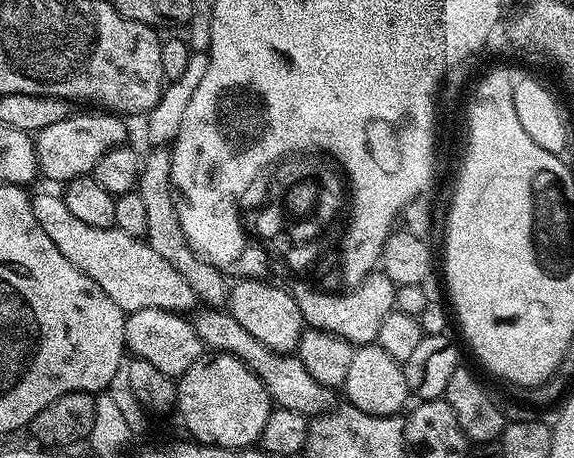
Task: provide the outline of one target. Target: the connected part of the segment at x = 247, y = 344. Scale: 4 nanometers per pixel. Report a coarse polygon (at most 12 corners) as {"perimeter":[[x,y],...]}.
{"perimeter":[[203,307],[195,333],[215,353],[241,359],[272,402],[318,415],[336,390],[298,356],[257,343],[229,311]]}

